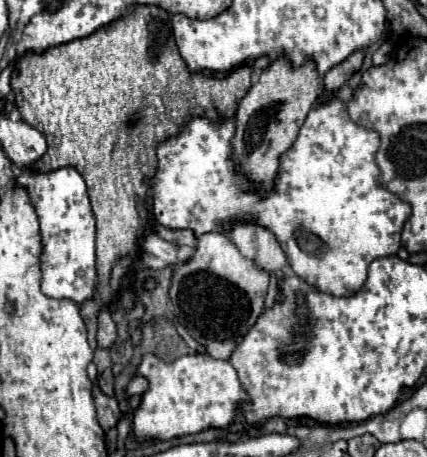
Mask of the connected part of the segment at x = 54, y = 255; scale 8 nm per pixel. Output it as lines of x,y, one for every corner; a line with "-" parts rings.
59,168
49,174
27,172
17,178
29,190
37,210
43,236
43,284
41,290
51,298
71,298
85,302
95,292
95,216
81,174
75,168

